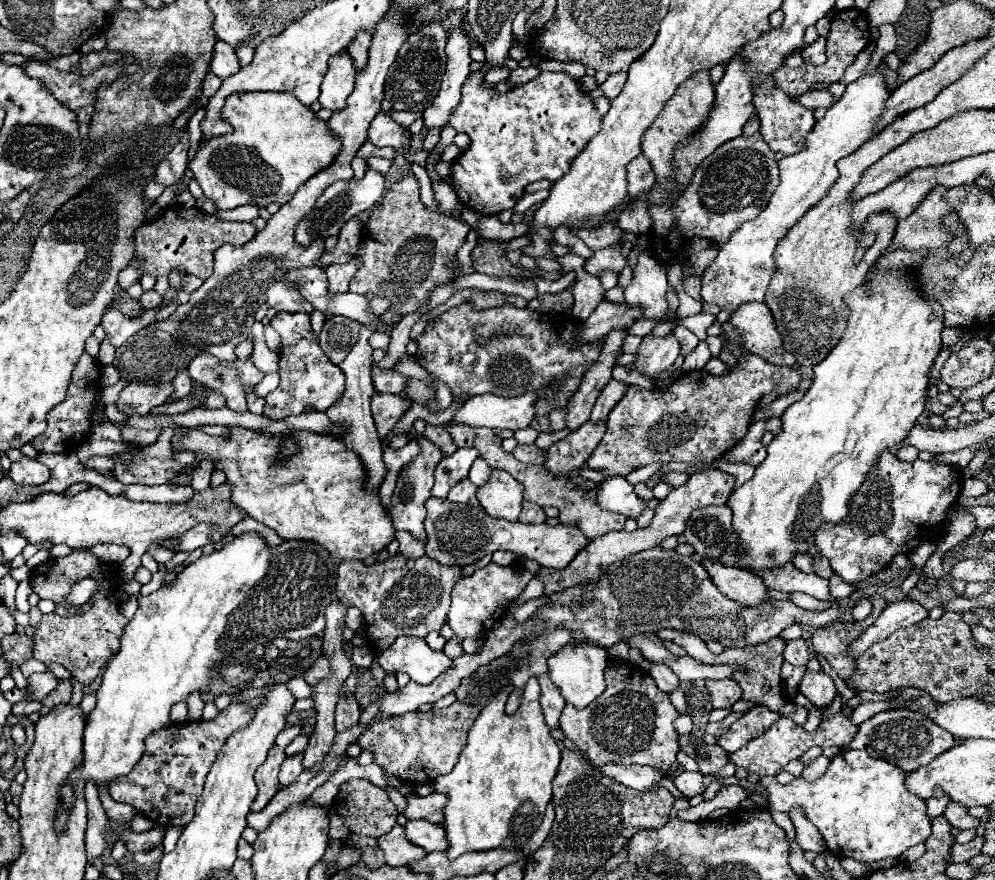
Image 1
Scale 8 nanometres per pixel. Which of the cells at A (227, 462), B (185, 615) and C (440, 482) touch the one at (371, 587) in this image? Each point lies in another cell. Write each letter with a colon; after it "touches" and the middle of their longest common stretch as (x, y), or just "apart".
A: touches (351, 559)
B: touches (335, 578)
C: apart

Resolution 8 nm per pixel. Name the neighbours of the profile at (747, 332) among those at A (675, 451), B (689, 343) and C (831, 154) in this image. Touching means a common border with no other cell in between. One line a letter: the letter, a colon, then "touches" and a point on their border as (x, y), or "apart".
A: touches (756, 353)
B: apart
C: touches (746, 303)

